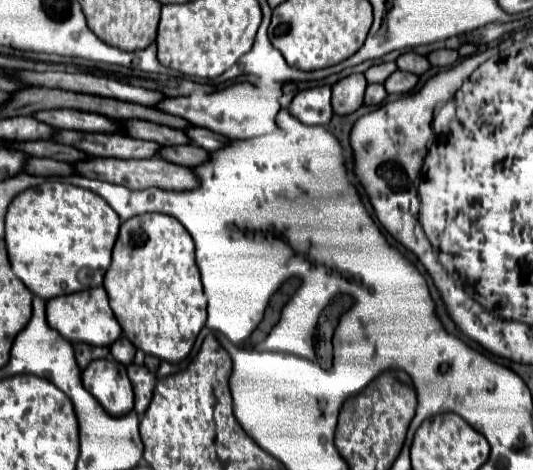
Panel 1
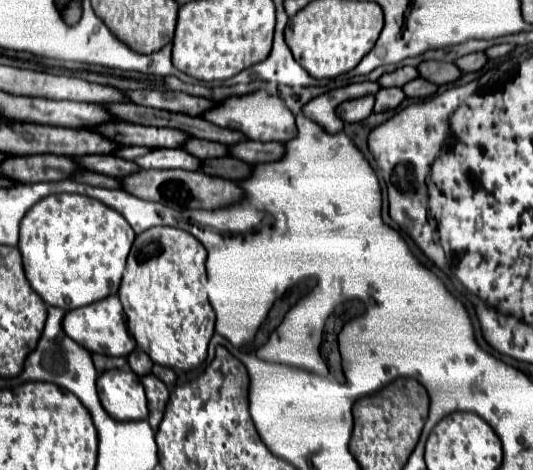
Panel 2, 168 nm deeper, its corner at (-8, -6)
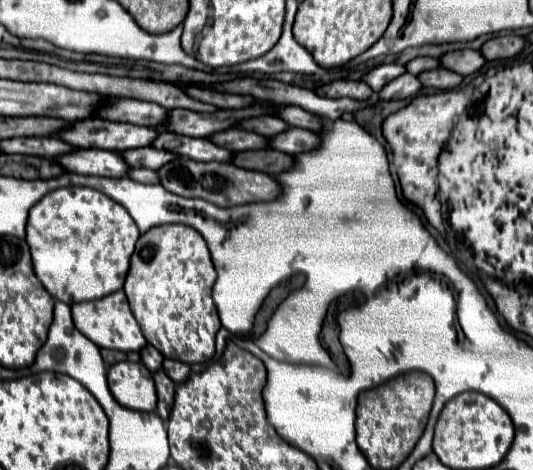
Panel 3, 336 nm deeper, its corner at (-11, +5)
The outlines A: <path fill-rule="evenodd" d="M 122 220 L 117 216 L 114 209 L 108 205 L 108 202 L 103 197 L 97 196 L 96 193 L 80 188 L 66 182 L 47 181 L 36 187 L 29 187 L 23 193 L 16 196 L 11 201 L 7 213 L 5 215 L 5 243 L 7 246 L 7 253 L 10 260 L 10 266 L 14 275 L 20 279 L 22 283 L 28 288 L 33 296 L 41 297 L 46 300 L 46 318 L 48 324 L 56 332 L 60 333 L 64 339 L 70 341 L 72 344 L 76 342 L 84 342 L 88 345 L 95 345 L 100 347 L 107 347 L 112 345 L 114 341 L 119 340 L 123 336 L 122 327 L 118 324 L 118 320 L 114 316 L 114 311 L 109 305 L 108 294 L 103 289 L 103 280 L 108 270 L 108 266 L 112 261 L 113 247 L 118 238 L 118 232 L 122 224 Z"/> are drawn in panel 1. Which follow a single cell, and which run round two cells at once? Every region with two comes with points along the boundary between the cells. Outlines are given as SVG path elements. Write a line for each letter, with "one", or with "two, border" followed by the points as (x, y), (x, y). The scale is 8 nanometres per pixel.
A: two, border (102, 286), (93, 286), (68, 294), (53, 296), (46, 302)

